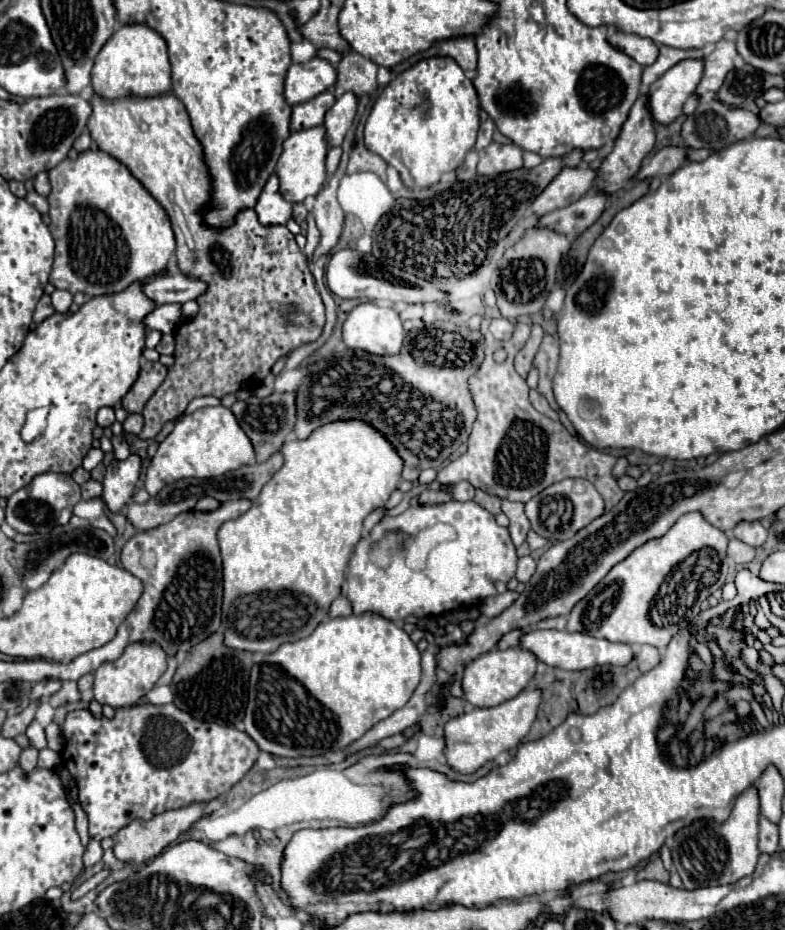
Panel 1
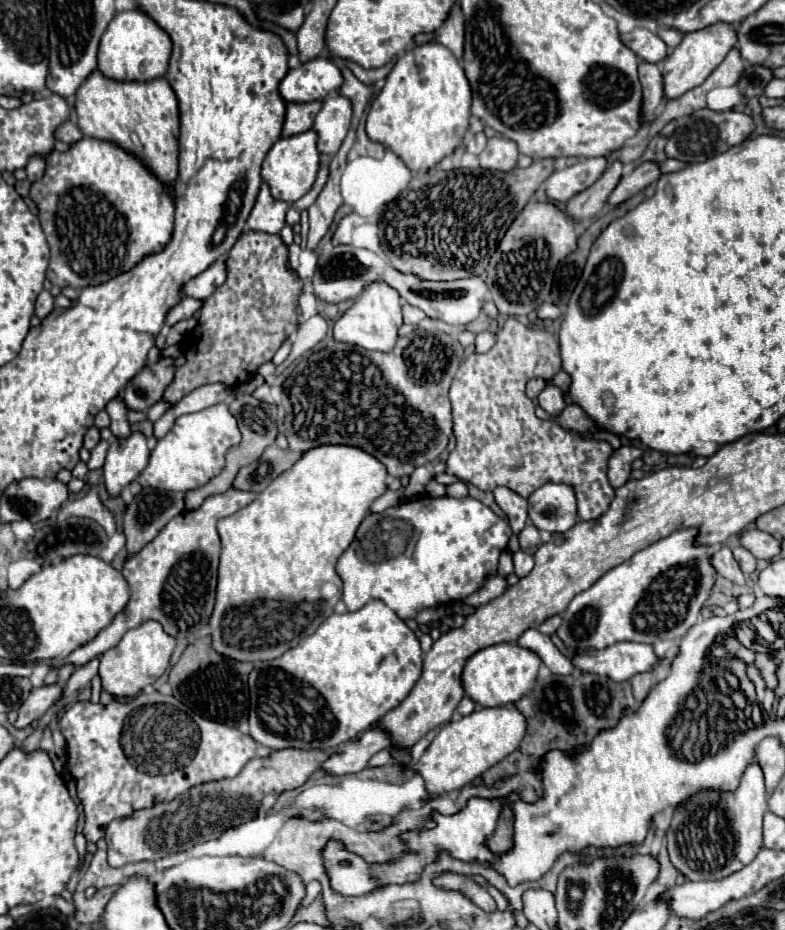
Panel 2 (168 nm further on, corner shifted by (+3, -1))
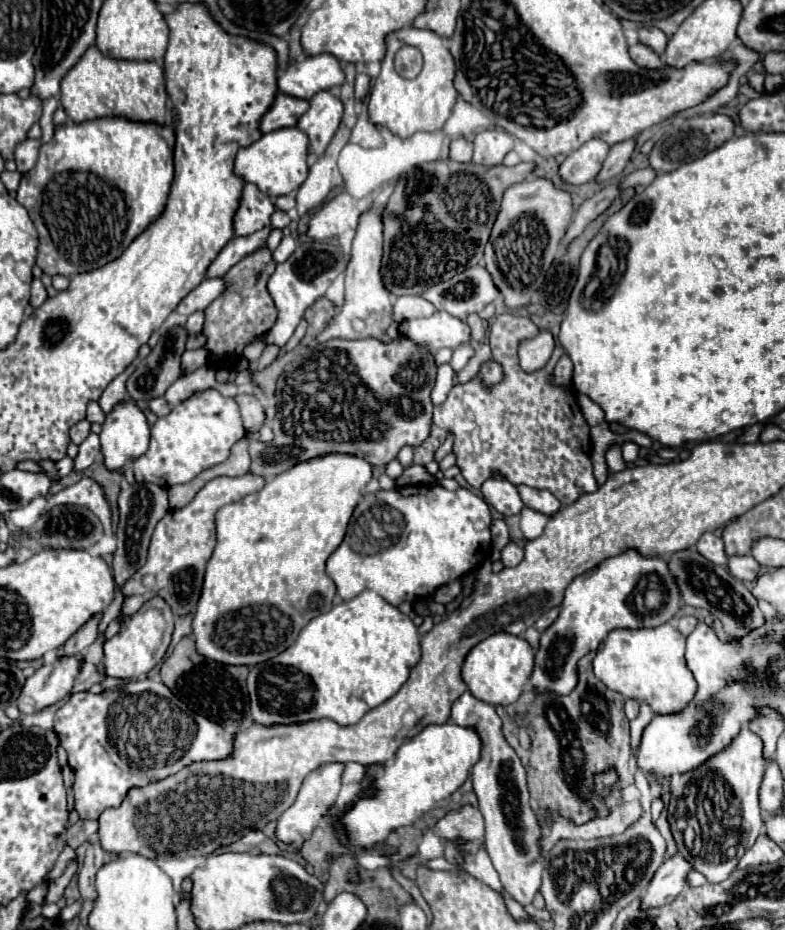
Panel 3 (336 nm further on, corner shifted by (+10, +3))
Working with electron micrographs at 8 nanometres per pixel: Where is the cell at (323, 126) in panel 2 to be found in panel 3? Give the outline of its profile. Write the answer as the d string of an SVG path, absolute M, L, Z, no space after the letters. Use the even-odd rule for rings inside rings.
M319 91L309 103L311 107L297 127L309 137L309 153L323 155L341 123L343 103L331 91Z

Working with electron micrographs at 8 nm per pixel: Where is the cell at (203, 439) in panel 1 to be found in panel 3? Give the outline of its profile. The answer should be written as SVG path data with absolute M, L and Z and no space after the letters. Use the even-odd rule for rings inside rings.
M207 389L179 403L169 415L159 417L151 427L151 441L145 455L133 461L135 479L139 483L155 483L171 487L189 483L201 471L227 459L229 449L245 435L239 407L235 399L223 397L217 389Z

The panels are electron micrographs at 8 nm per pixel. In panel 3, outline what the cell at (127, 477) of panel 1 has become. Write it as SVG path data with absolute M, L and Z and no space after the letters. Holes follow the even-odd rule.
M133 401L119 403L105 419L101 431L101 453L109 471L121 471L125 463L147 453L149 425Z

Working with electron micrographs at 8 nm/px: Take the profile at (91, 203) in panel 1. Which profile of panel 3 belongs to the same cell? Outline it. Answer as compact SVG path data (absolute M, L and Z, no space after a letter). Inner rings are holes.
M105 117L105 119L95 119L95 121L85 121L79 125L67 123L65 127L55 129L55 137L49 143L43 143L39 149L39 159L37 165L23 175L21 185L17 189L17 201L29 211L31 221L35 223L39 231L39 255L37 255L37 265L45 275L77 275L77 273L87 273L93 269L99 269L111 261L115 261L135 237L139 237L153 221L157 221L165 209L169 191L171 191L171 181L173 181L173 127L171 125L153 125L153 123L133 123L127 119L119 117Z

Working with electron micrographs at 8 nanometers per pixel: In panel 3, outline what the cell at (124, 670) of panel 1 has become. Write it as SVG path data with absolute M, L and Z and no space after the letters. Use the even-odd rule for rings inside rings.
M163 599L147 601L131 619L127 619L121 625L117 635L111 637L103 645L105 675L129 681L129 679L137 679L137 677L149 673L165 657L165 651L171 643L173 623L175 623L175 615L173 615L171 607L167 607L167 603L163 603Z

